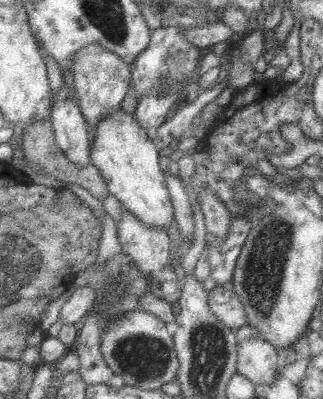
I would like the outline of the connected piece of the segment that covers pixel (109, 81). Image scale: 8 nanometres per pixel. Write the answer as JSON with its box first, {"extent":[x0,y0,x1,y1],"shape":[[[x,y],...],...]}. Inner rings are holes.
{"extent":[73,44,134,130],"shape":[[[91,44],[87,48],[81,48],[81,52],[77,52],[77,65],[73,73],[77,98],[92,130],[107,116],[113,116],[113,112],[121,109],[125,95],[129,94],[134,81],[132,64],[126,62],[121,54],[105,48],[103,44]]]}

